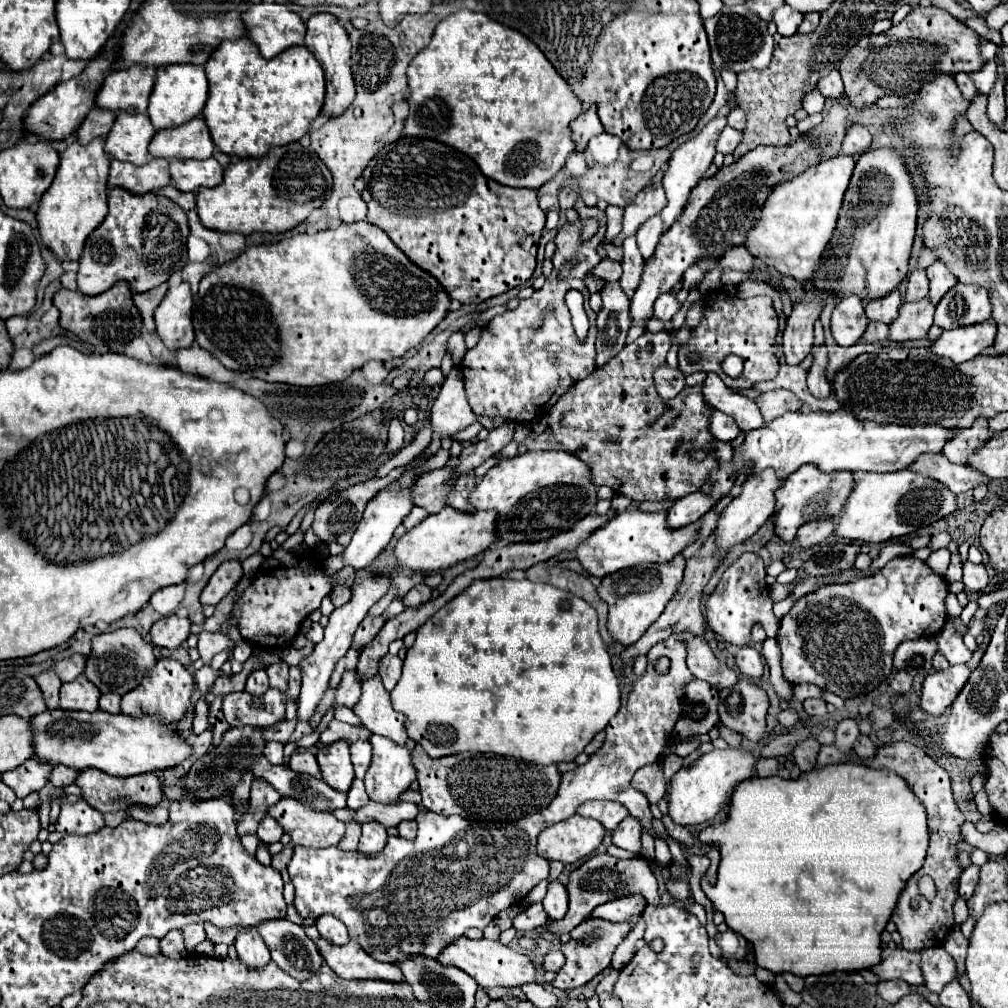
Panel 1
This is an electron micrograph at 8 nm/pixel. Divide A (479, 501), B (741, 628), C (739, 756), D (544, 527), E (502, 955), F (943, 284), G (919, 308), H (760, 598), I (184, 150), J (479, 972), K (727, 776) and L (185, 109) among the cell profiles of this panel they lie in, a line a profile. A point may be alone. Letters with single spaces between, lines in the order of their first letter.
A D
B H
C K
E J
F
G
I
L

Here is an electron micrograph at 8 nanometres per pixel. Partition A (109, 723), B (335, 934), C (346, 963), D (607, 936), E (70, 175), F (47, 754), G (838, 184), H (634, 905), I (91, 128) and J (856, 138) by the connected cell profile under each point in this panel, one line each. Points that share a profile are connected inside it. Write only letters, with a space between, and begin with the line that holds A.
A F
B
C
D
E
G
H
I
J

